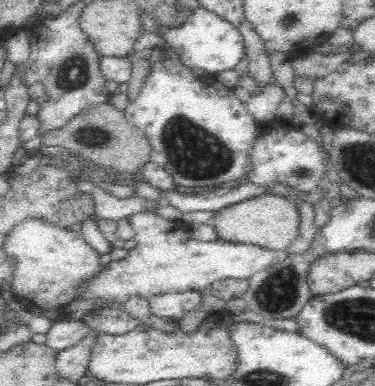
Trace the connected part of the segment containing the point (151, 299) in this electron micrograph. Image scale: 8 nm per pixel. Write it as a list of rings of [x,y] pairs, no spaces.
[[[170,290],[147,295],[148,310],[151,314],[166,318],[180,319],[186,312],[201,306],[202,291]]]

